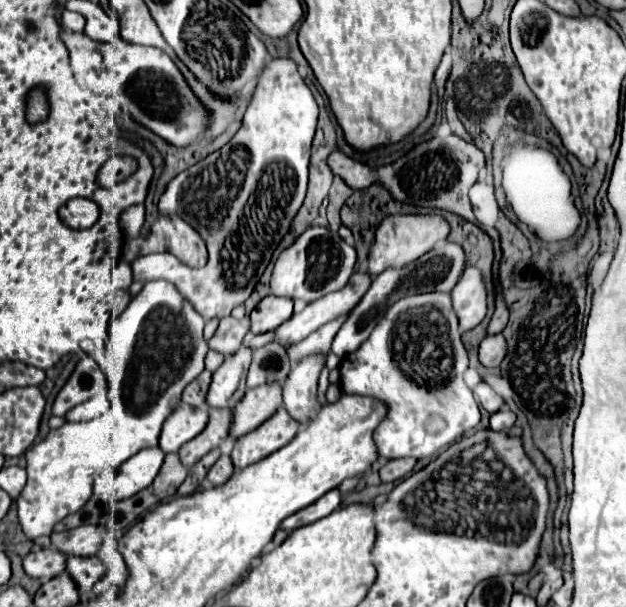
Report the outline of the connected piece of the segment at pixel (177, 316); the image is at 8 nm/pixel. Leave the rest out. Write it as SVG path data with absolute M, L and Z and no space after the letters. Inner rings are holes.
M154 280L144 284L142 292L132 298L128 308L110 322L106 358L126 358L120 360L120 364L112 366L108 374L110 410L88 422L66 422L64 426L50 430L44 442L34 444L26 452L28 484L16 498L16 506L22 532L28 540L34 540L38 536L50 536L54 524L58 524L68 514L78 512L92 496L94 474L102 472L108 466L118 468L124 460L128 460L142 448L158 446L160 428L164 420L180 404L182 390L204 370L204 356L208 352L208 344L202 338L202 330L204 330L204 318L198 316L192 304L184 300L180 292L174 288L174 284L166 280Z

